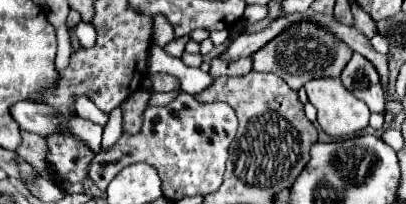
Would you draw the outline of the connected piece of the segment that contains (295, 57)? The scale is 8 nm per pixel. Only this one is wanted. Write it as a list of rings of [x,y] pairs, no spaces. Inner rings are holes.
[[[293,25],[293,29],[285,31],[281,37],[275,37],[269,45],[265,45],[265,49],[259,49],[251,59],[253,71],[275,73],[285,79],[291,89],[297,91],[315,77],[339,77],[351,55],[353,51],[343,41],[337,41],[337,37],[329,37],[329,33],[317,29],[317,25]]]

